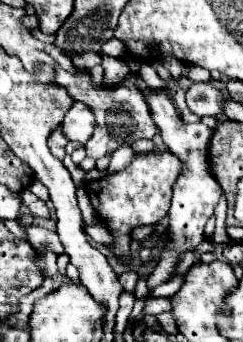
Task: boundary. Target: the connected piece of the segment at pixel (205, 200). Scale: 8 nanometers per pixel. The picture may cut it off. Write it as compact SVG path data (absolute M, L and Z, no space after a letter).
M151 91L147 97L147 105L151 109L153 121L159 127L159 133L167 145L167 149L183 163L183 171L177 177L177 183L173 185L173 199L171 199L171 209L169 209L169 235L171 235L171 245L167 247L167 251L161 255L159 263L153 267L153 273L147 277L147 285L149 289L153 289L159 283L165 283L173 271L173 267L179 261L179 255L183 251L195 249L203 239L203 227L207 223L207 219L213 215L215 205L219 203L223 191L219 187L219 183L213 179L211 171L209 171L209 159L207 159L207 151L209 151L209 139L211 139L211 129L203 123L197 125L187 125L181 121L173 101L169 99L169 95L165 95L165 91Z

